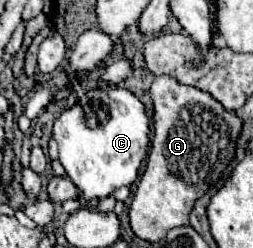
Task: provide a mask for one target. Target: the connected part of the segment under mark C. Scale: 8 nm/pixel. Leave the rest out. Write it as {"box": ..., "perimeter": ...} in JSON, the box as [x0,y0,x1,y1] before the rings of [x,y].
{"box":[54,87,150,199],"perimeter":[[[94,87],[86,95],[78,99],[78,103],[70,109],[66,109],[56,121],[54,121],[54,139],[60,147],[60,163],[64,165],[70,179],[76,183],[76,187],[82,191],[86,199],[98,199],[112,195],[114,189],[122,185],[132,185],[138,177],[138,171],[142,167],[142,161],[148,155],[148,139],[150,127],[148,117],[144,111],[144,105],[140,99],[136,99],[130,91],[120,87]]]}

